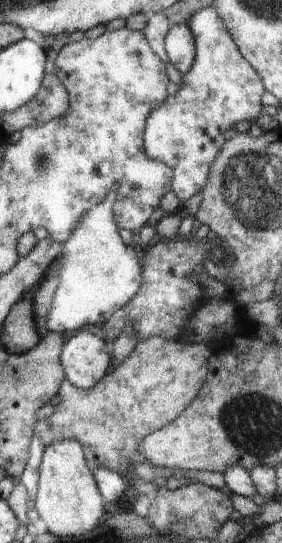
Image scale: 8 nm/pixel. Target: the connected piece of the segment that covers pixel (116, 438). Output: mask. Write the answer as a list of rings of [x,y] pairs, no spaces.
[[[161,337],[139,340],[127,360],[112,367],[111,372],[93,389],[80,389],[74,383],[63,381],[63,389],[58,390],[61,402],[56,406],[53,415],[37,420],[35,435],[39,436],[45,445],[63,439],[77,439],[85,450],[86,462],[92,471],[106,466],[117,471],[128,484],[134,484],[139,478],[134,474],[132,464],[144,460],[139,446],[151,433],[174,421],[198,396],[202,386],[206,384],[209,356],[211,350],[205,344],[183,344],[179,340],[168,341]]]

